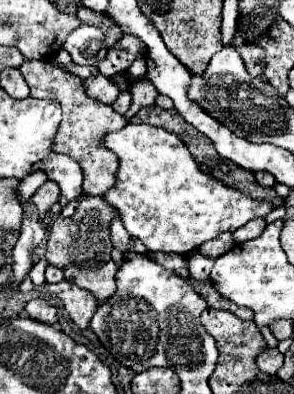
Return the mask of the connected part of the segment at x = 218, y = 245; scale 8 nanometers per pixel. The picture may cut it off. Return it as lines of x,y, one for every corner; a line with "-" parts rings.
221,233
221,237
215,237
213,241
207,241
205,245
201,245
201,249
197,249
201,255
205,257
213,257
217,259
219,255
227,253
231,247
233,247
233,239
231,239
231,233

